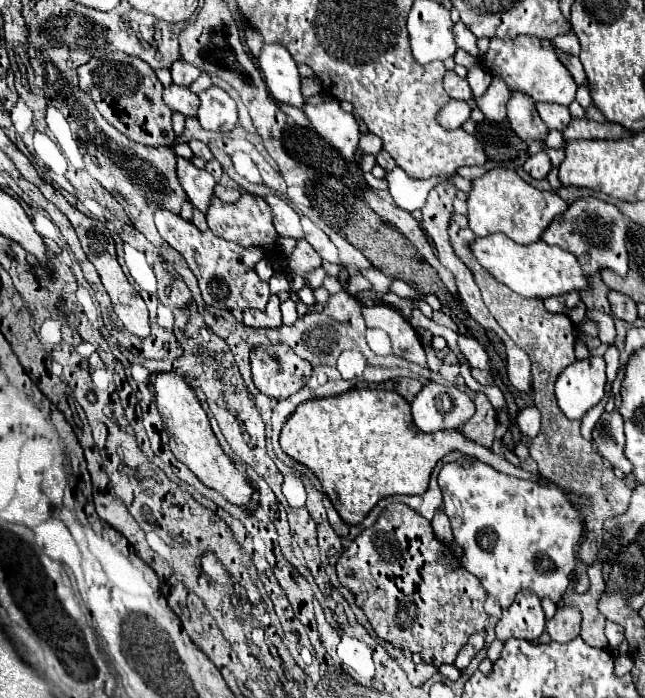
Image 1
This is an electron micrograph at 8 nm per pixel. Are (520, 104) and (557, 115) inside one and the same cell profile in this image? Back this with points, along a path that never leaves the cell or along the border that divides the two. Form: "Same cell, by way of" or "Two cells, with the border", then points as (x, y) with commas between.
Two cells, with the border (536, 103), (535, 106), (537, 112), (539, 113), (541, 120), (543, 120), (543, 122), (545, 122), (545, 124), (549, 127), (550, 131)

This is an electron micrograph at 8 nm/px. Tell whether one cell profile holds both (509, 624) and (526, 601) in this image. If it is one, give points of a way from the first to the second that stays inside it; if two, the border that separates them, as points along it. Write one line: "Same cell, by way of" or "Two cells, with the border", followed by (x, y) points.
Same cell, by way of (521, 612)

